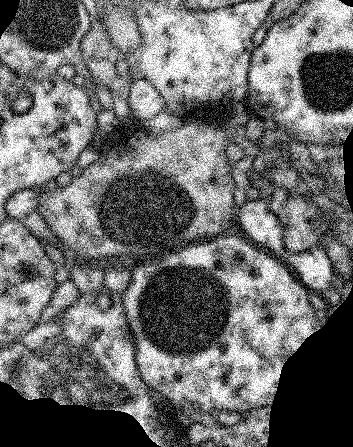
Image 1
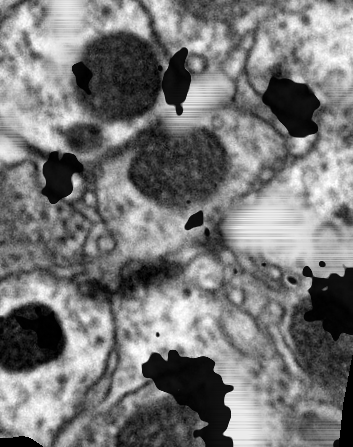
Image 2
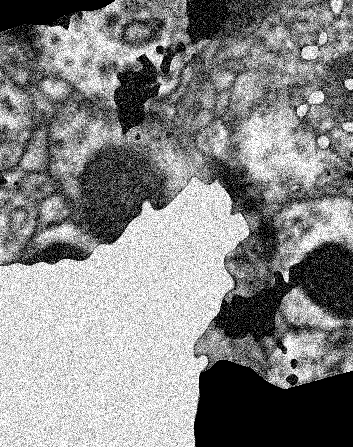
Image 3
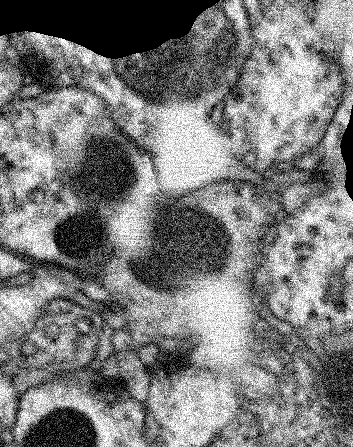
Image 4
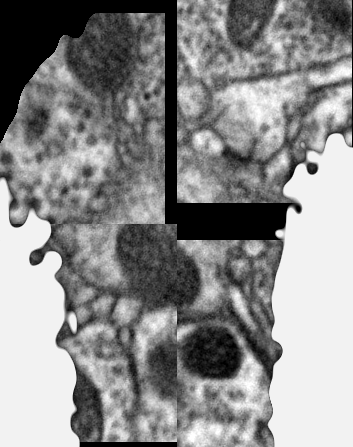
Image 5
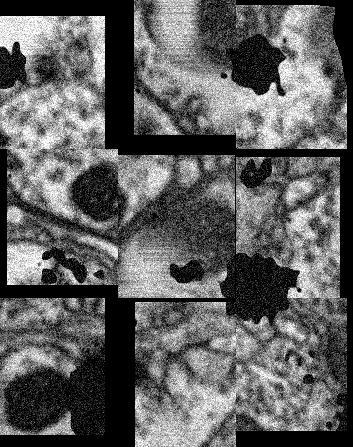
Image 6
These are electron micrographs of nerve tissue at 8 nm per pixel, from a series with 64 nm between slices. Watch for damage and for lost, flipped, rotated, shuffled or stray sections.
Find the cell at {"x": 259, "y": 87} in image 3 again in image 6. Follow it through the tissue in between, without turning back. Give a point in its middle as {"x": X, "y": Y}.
{"x": 237, "y": 344}

